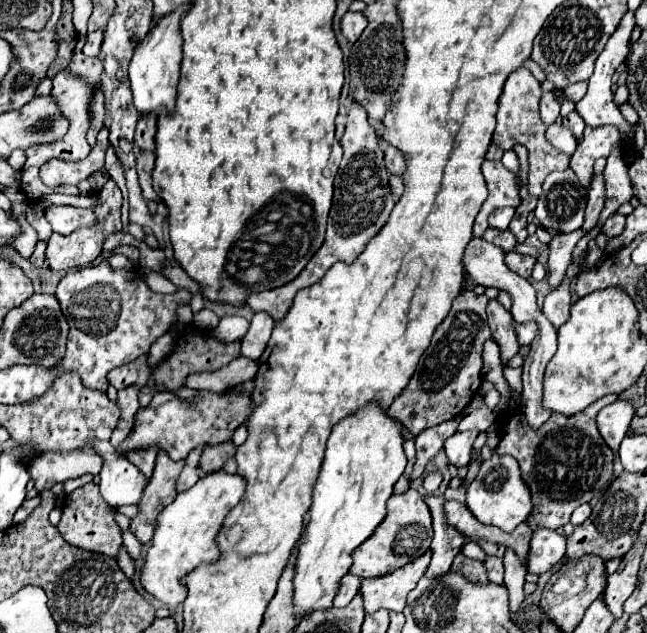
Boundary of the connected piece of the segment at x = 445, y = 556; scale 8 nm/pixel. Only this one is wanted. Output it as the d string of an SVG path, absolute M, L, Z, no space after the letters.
M427 497L425 503L429 505L429 511L433 517L433 531L435 531L433 543L431 543L433 559L425 577L437 579L439 575L445 575L449 571L453 557L461 551L465 543L465 537L447 525L445 515L443 515L443 503L445 503L443 497Z

